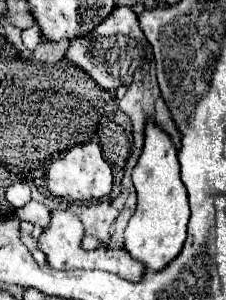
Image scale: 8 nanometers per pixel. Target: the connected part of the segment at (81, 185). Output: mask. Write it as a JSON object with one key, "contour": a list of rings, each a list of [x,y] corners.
{"contour":[[[86,142],[86,146],[72,146],[62,158],[56,158],[48,170],[48,192],[66,200],[98,200],[112,190],[112,166],[104,158],[98,142]]]}

